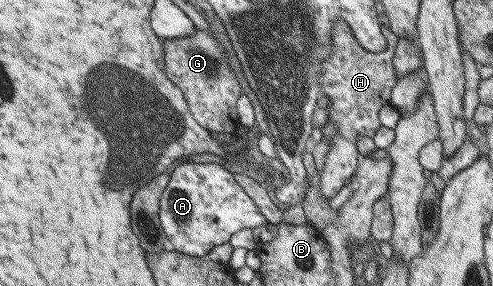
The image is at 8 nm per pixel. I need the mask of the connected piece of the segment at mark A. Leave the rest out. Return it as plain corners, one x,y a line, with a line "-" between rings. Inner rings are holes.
184,162
176,167
174,172
170,173
168,182
161,192
159,207
158,218
171,248
191,257
203,257
205,253
209,253
211,247
228,243
231,235
240,229
251,230
268,223
253,200
243,191
234,177
231,177
231,173
216,163

